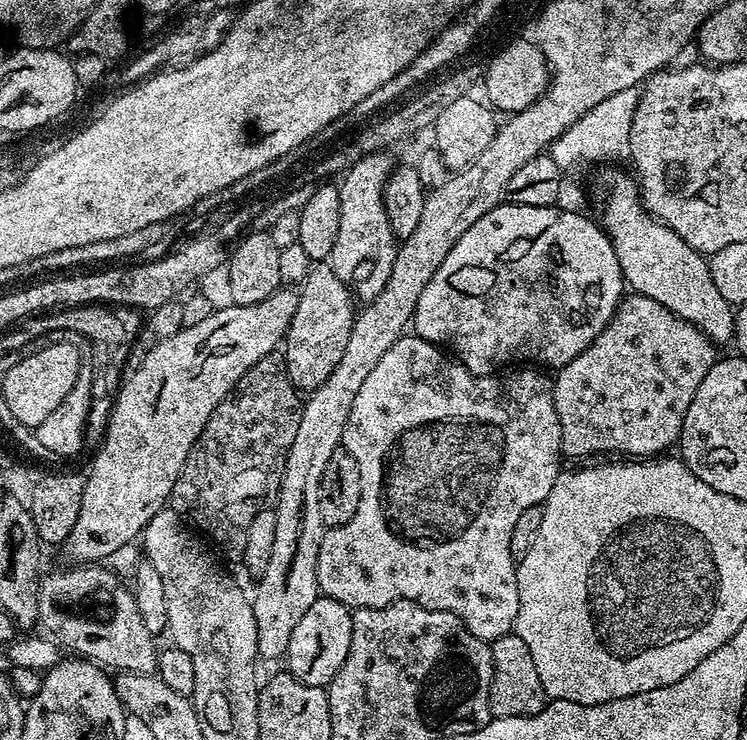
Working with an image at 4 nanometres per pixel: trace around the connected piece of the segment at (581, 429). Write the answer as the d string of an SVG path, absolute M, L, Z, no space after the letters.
M639 294L621 299L616 313L578 358L559 369L552 380L552 401L560 423L560 450L565 457L592 456L595 452L625 452L628 458L652 458L664 454L680 438L682 422L702 378L718 359L717 345L702 330L674 315L662 302Z

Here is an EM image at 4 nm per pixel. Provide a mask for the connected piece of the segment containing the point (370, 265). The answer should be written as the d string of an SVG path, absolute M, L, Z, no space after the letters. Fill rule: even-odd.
M369 154L343 173L338 184L338 238L334 242L330 263L334 274L352 289L353 297L360 302L378 298L386 286L386 278L390 278L390 270L394 270L397 245L384 205L384 181L393 168L394 163L388 154Z

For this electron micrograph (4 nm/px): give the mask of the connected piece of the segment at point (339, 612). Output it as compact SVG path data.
M321 594L317 596L314 606L302 614L298 626L294 626L294 634L290 634L286 653L287 671L306 686L327 689L338 674L342 662L346 662L351 641L352 612L342 602Z

